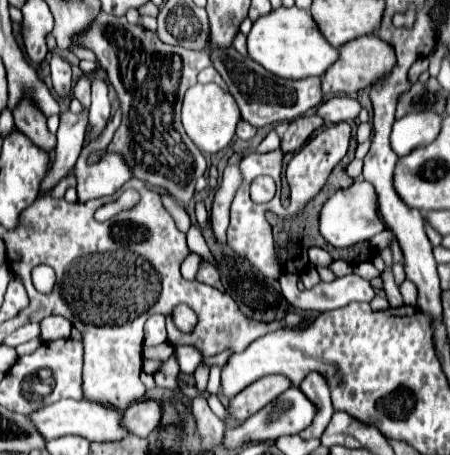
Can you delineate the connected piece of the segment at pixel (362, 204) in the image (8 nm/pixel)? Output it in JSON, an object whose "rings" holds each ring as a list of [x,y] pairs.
{"rings":[[[356,181],[348,189],[336,191],[322,207],[320,213],[320,233],[334,247],[352,247],[360,241],[372,239],[376,233],[384,231],[386,225],[378,217],[378,197],[374,193],[374,185],[368,181]]]}

